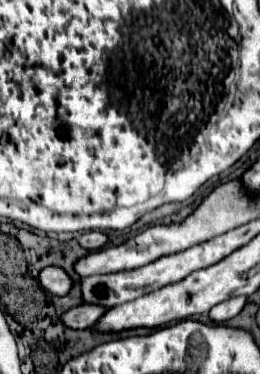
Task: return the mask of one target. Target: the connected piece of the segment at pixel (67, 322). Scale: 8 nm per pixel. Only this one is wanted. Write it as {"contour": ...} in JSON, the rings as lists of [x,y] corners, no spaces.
{"contour":[[[79,305],[63,313],[59,319],[65,327],[69,329],[89,329],[97,323],[97,319],[105,313],[107,309],[97,307],[97,305]]]}

